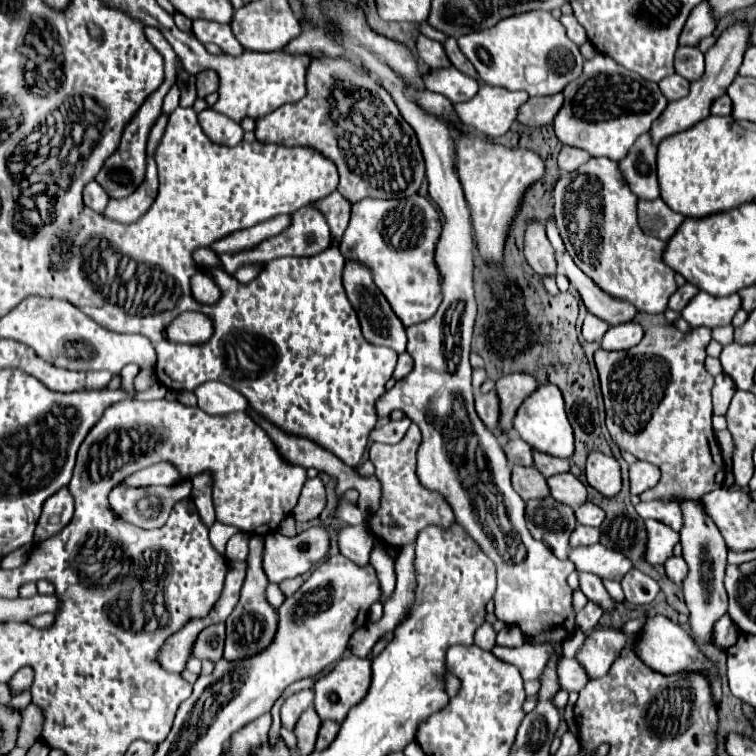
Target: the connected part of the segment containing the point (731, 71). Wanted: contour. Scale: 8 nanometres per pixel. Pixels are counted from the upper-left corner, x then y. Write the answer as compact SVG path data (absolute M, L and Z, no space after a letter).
M735 22L721 32L721 36L713 44L713 48L709 48L709 52L705 54L705 74L691 84L691 90L685 98L677 100L677 102L669 102L665 112L651 126L653 144L659 144L665 136L671 136L671 134L677 134L681 130L691 128L693 124L697 124L699 120L705 120L709 116L709 108L711 108L713 100L725 94L727 86L733 82L733 78L739 72L739 66L743 62L743 54L749 46L749 28L751 28L749 22Z

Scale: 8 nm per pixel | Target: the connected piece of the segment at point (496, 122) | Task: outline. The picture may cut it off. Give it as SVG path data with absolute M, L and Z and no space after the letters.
M481 84L471 100L453 104L453 108L465 126L483 132L485 136L503 136L515 122L517 110L527 98L527 92L511 92L501 86Z

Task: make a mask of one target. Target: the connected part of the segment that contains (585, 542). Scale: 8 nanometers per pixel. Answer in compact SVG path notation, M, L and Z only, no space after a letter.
M577 526L569 538L571 546L589 546L589 544L597 544L599 542L599 530L597 528L589 528L589 526Z

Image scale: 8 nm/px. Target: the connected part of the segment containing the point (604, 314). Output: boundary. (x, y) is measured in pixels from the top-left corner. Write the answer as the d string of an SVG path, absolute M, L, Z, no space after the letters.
M555 252L555 256L557 256L557 270L561 274L565 274L567 280L577 288L577 292L579 292L579 296L583 300L583 306L587 308L587 312L591 312L593 316L599 316L609 326L619 326L619 324L635 320L639 310L633 304L607 296L601 288L597 288L597 284L593 284L593 280L589 276L585 276L573 264L569 254Z

